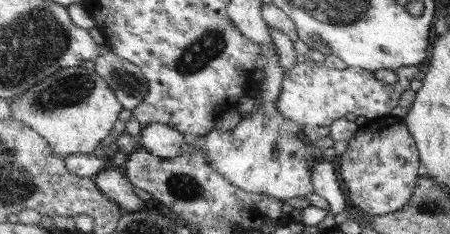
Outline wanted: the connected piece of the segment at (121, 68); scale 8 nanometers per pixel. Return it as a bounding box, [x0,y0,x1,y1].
[95,50,149,111]

